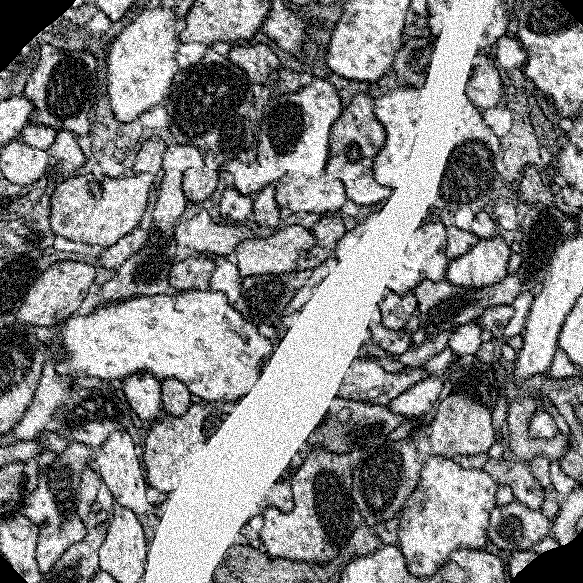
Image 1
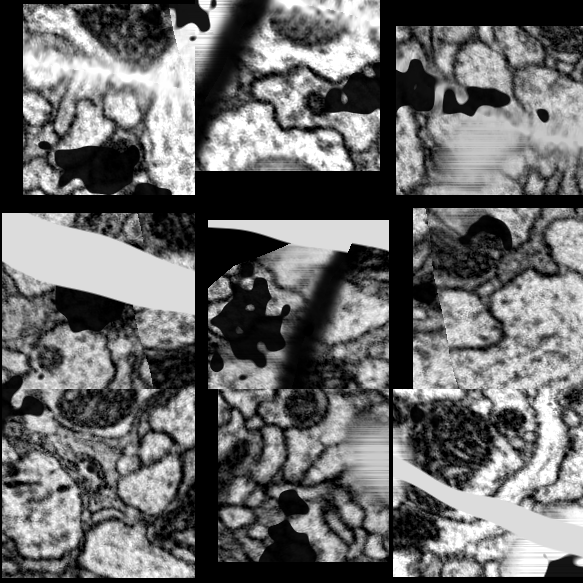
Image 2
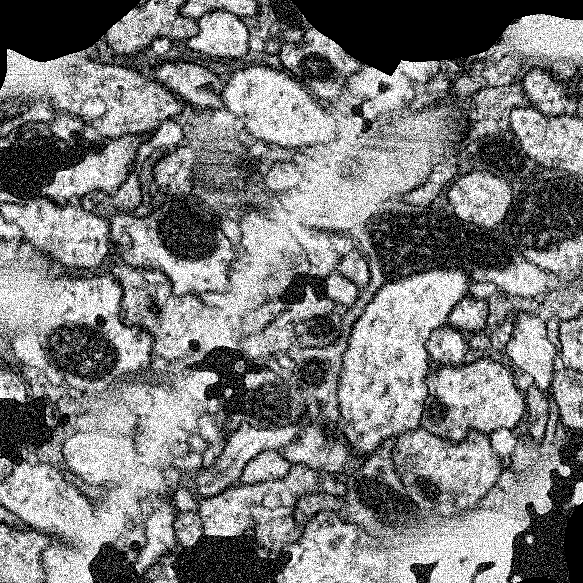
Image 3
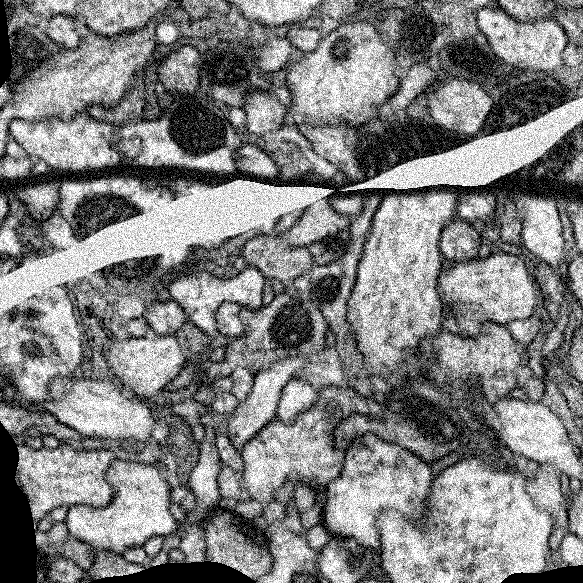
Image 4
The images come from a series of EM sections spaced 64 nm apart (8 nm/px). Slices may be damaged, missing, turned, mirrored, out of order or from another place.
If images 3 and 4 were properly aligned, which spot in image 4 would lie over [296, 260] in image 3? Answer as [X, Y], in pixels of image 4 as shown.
[302, 153]

